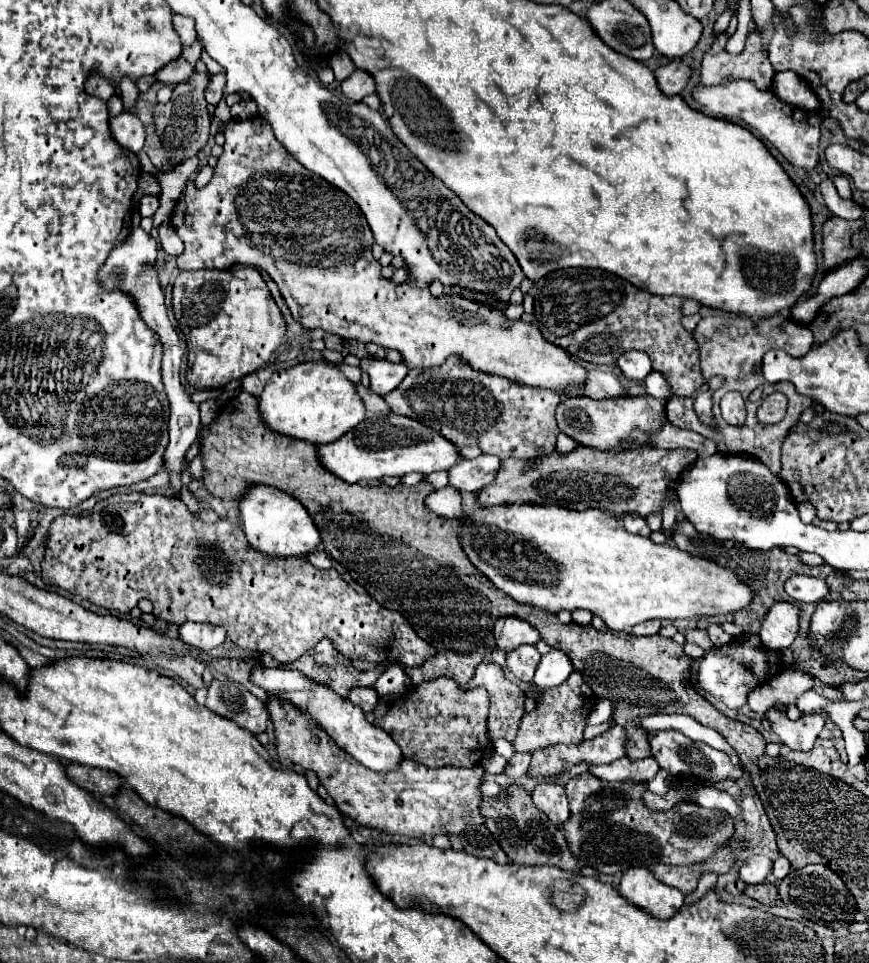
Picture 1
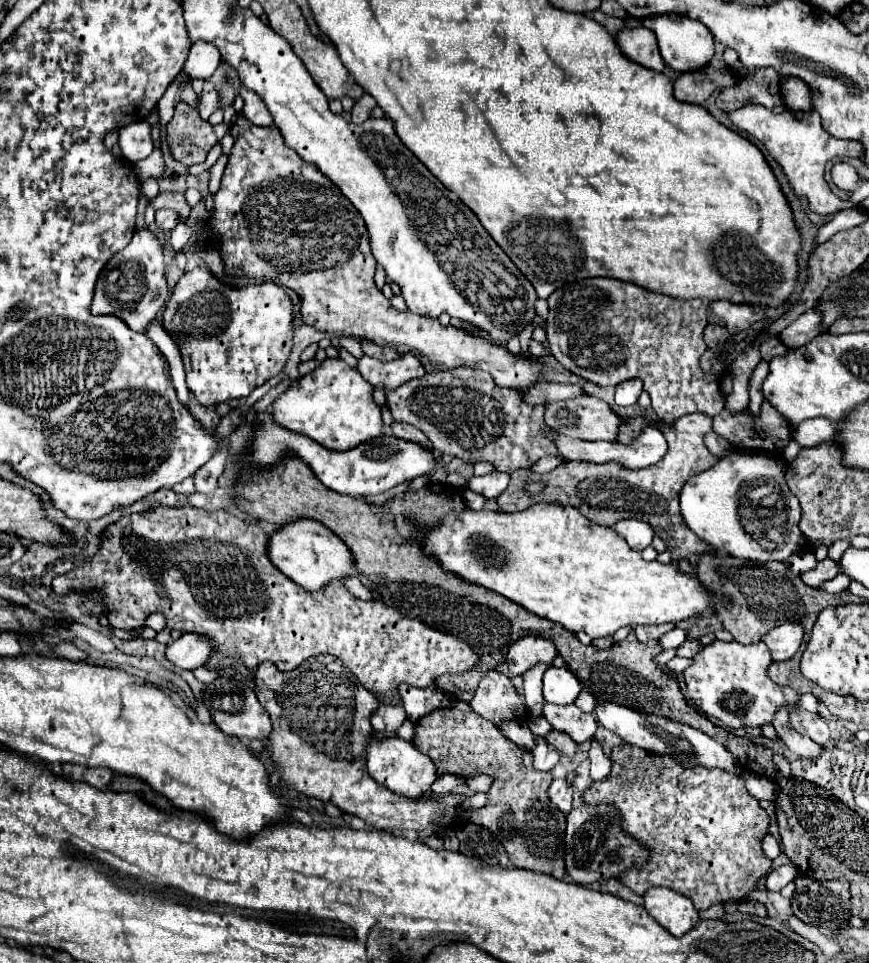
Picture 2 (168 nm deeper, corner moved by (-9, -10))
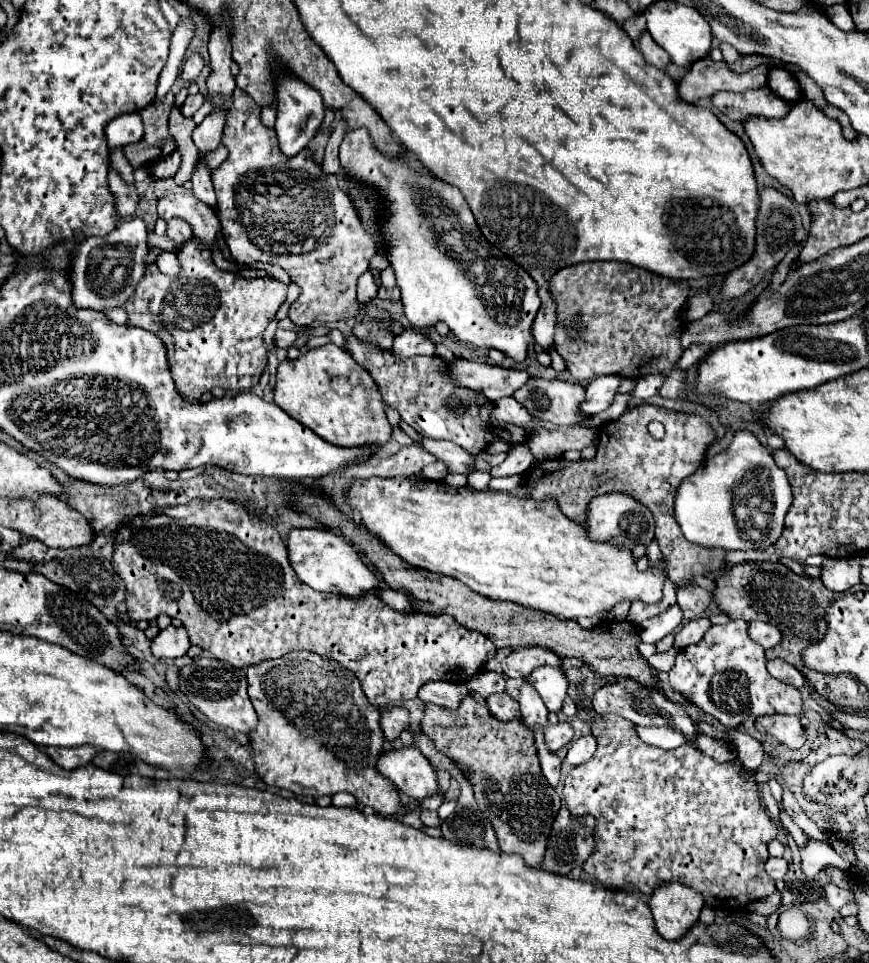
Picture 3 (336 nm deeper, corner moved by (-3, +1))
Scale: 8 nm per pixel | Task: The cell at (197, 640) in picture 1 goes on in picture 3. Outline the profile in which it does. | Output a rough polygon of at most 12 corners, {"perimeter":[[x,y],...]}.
{"perimeter":[[169,625],[153,641],[157,659],[177,659],[191,647],[185,627]]}

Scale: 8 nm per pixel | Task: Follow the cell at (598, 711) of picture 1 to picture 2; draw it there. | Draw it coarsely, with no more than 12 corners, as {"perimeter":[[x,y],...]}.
{"perimeter":[[599,742],[589,750],[591,778],[605,780],[611,762]]}

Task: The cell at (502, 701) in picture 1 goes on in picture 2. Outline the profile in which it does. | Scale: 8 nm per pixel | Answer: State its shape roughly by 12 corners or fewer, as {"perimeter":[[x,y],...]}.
{"perimeter":[[491,670],[469,706],[493,724],[525,716],[511,680]]}

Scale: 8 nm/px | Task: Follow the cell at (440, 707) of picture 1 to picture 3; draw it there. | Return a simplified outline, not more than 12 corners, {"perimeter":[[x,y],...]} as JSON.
{"perimeter":[[425,705],[503,853],[541,867],[561,797],[523,721]]}

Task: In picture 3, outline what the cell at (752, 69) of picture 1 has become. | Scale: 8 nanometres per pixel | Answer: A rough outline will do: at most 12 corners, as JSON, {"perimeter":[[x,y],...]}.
{"perimeter":[[767,85],[743,93],[717,91],[711,101],[735,121],[791,107]]}

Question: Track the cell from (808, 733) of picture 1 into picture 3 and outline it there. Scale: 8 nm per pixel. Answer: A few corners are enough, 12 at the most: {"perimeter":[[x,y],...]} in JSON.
{"perimeter":[[795,715],[759,717],[757,725],[789,749],[807,741]]}

